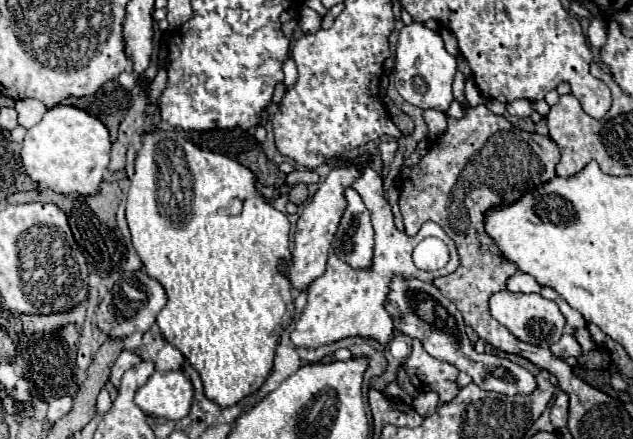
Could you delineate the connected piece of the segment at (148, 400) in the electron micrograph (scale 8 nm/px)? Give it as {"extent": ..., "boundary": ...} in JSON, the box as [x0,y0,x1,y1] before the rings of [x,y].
{"extent":[134,370,192,420],"boundary":[[[156,370],[134,400],[148,416],[180,420],[190,412],[192,394],[192,382],[180,370]]]}

